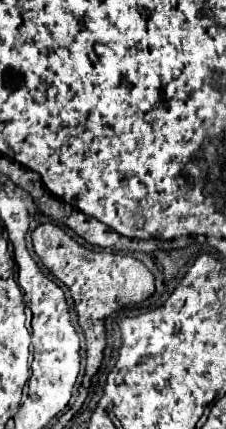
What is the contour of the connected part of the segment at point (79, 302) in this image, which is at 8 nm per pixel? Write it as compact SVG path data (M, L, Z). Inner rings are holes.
M53 223L39 225L31 233L31 237L33 237L35 255L61 283L65 283L69 287L73 301L75 301L79 325L87 339L87 369L85 369L85 377L83 377L75 402L84 402L88 396L91 379L99 370L103 359L105 333L103 333L101 319L105 319L107 315L111 315L113 311L117 311L121 307L145 301L149 295L153 295L155 281L153 281L153 275L149 273L149 269L135 257L107 253L107 251L95 253L91 249L85 249L75 239L71 239L59 225L53 225ZM121 265L125 265L125 271L121 269Z

